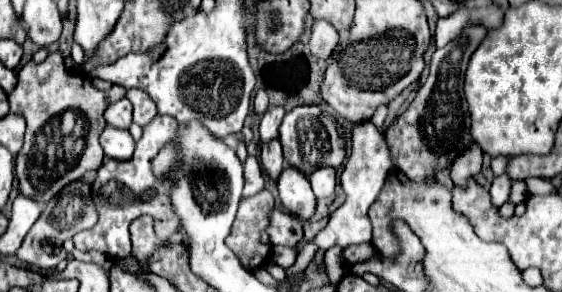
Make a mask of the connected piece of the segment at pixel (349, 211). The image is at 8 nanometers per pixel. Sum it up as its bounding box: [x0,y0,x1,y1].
[312,122,394,250]

